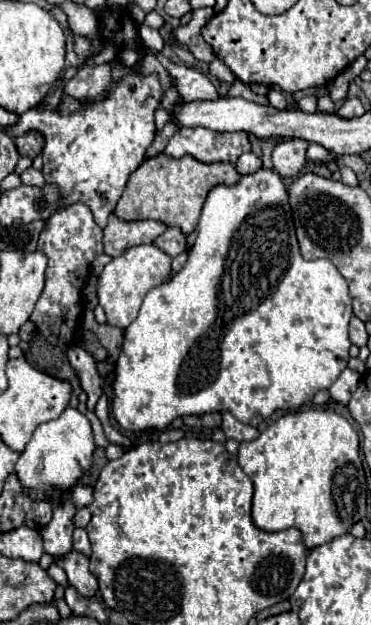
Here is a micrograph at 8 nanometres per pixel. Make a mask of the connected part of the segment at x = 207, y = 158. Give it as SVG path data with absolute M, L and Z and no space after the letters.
M180 127L164 149L166 155L176 159L188 153L202 163L228 161L232 165L246 151L250 151L250 141L244 131L216 133L204 127Z

